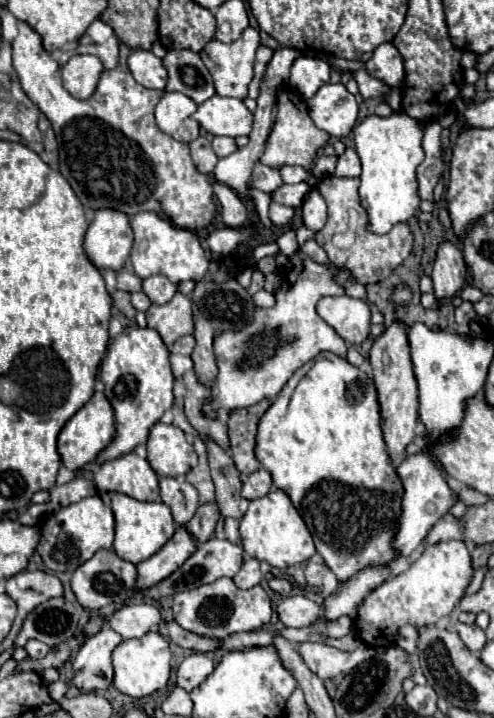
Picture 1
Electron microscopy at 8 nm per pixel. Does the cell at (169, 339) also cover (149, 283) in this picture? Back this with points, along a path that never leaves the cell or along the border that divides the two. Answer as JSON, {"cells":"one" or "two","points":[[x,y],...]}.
{"cells":"two","points":[[153,303],[161,305],[166,304],[166,302],[172,300],[172,298],[179,291]]}

